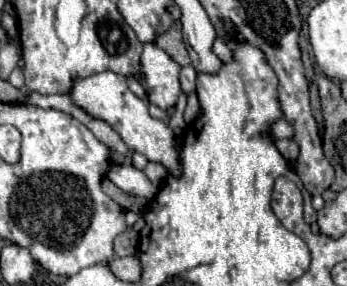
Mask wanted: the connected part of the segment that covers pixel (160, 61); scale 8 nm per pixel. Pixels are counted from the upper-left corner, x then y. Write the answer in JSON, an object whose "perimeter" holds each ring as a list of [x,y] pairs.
{"perimeter":[[[145,44],[141,54],[141,84],[147,92],[151,104],[169,110],[175,106],[181,86],[179,86],[181,66],[157,44]]]}

